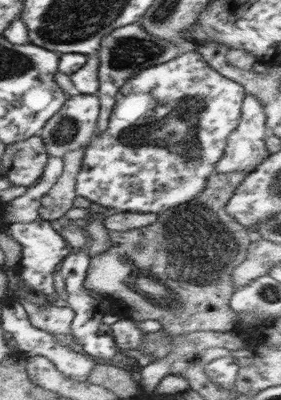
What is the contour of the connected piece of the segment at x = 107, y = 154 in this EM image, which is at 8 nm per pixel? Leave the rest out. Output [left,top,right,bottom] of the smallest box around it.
[74,51,243,213]

